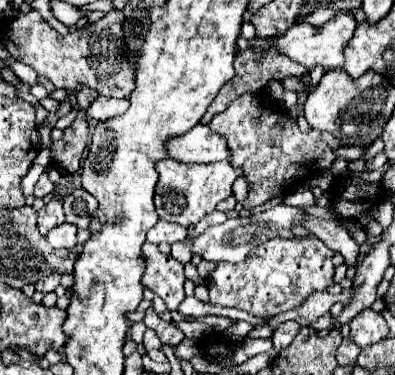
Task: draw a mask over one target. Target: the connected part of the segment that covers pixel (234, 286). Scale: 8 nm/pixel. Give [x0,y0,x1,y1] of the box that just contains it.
[206,236,334,318]

